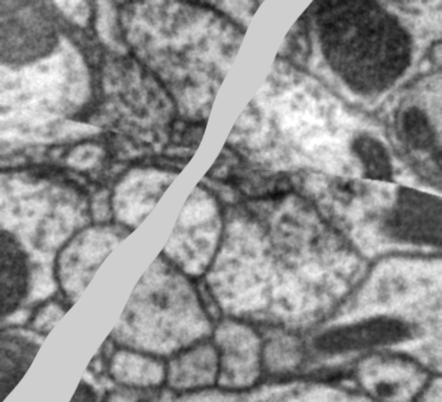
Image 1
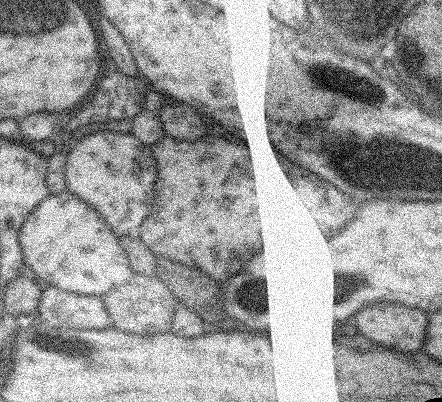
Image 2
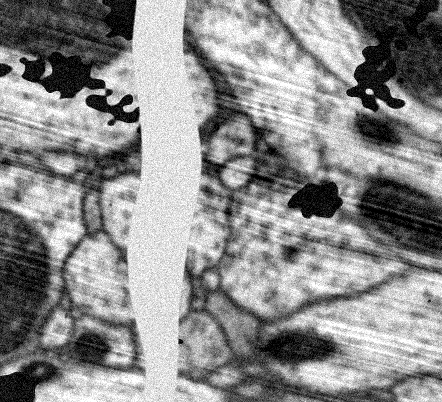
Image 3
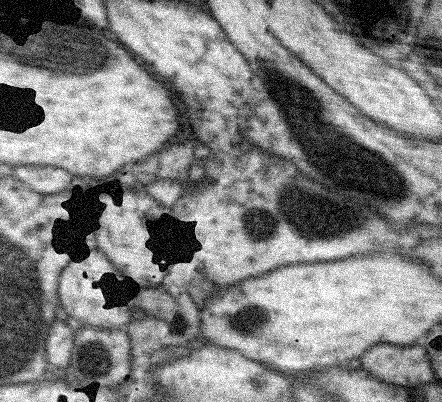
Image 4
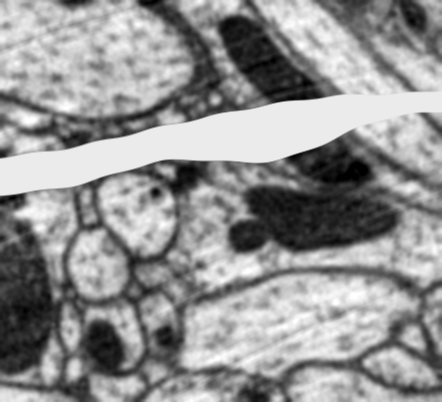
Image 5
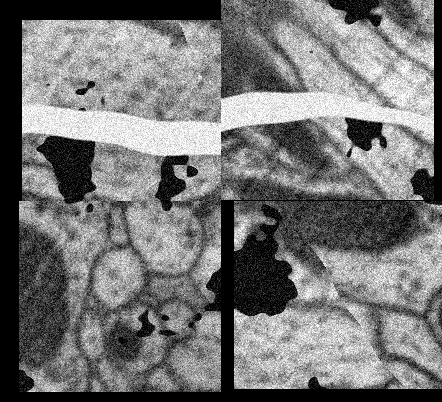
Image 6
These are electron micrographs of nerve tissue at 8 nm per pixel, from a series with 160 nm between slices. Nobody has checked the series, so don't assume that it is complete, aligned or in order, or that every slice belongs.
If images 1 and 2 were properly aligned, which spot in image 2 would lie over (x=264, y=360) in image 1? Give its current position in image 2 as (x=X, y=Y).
(x=211, y=311)

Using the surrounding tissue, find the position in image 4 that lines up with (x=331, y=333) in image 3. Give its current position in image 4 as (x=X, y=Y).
(x=297, y=302)

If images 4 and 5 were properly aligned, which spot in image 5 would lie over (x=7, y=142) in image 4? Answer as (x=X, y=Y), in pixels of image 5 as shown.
(x=0, y=82)

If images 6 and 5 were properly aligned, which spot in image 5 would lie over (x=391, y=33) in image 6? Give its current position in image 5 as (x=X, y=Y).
(x=394, y=15)

